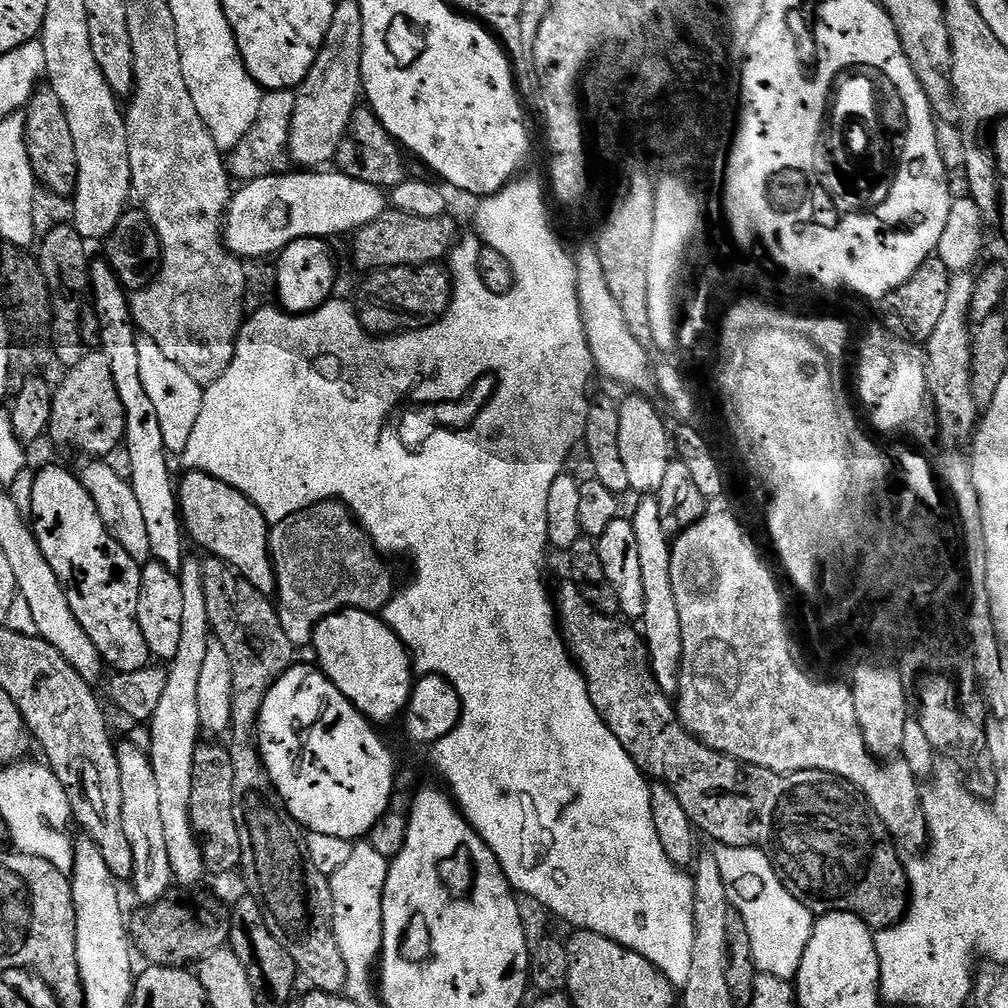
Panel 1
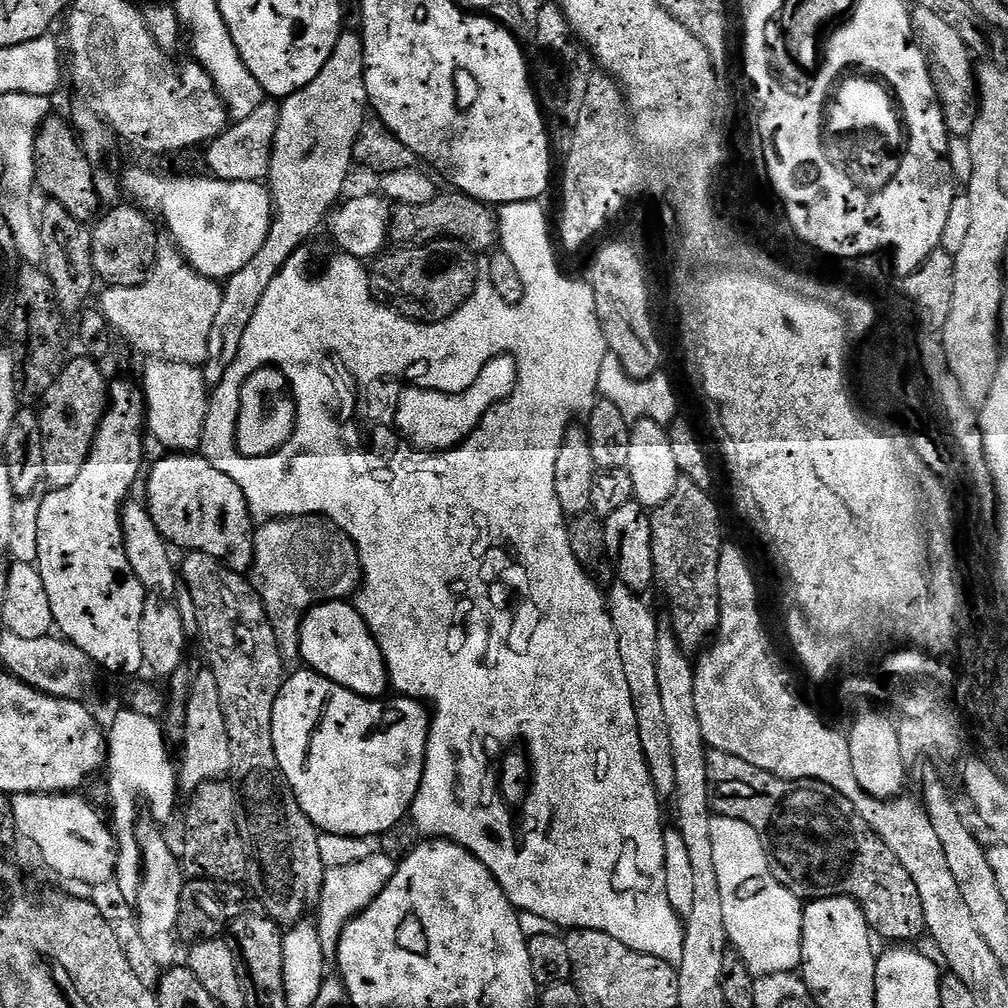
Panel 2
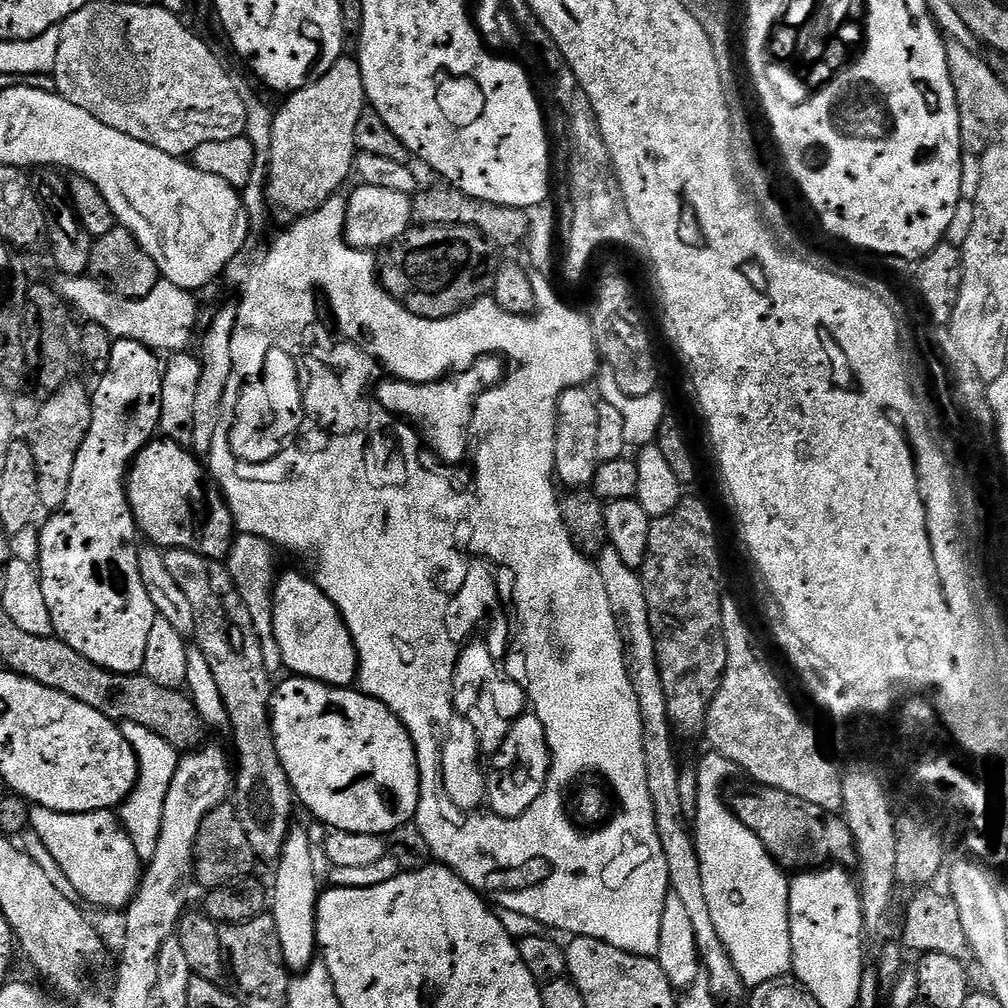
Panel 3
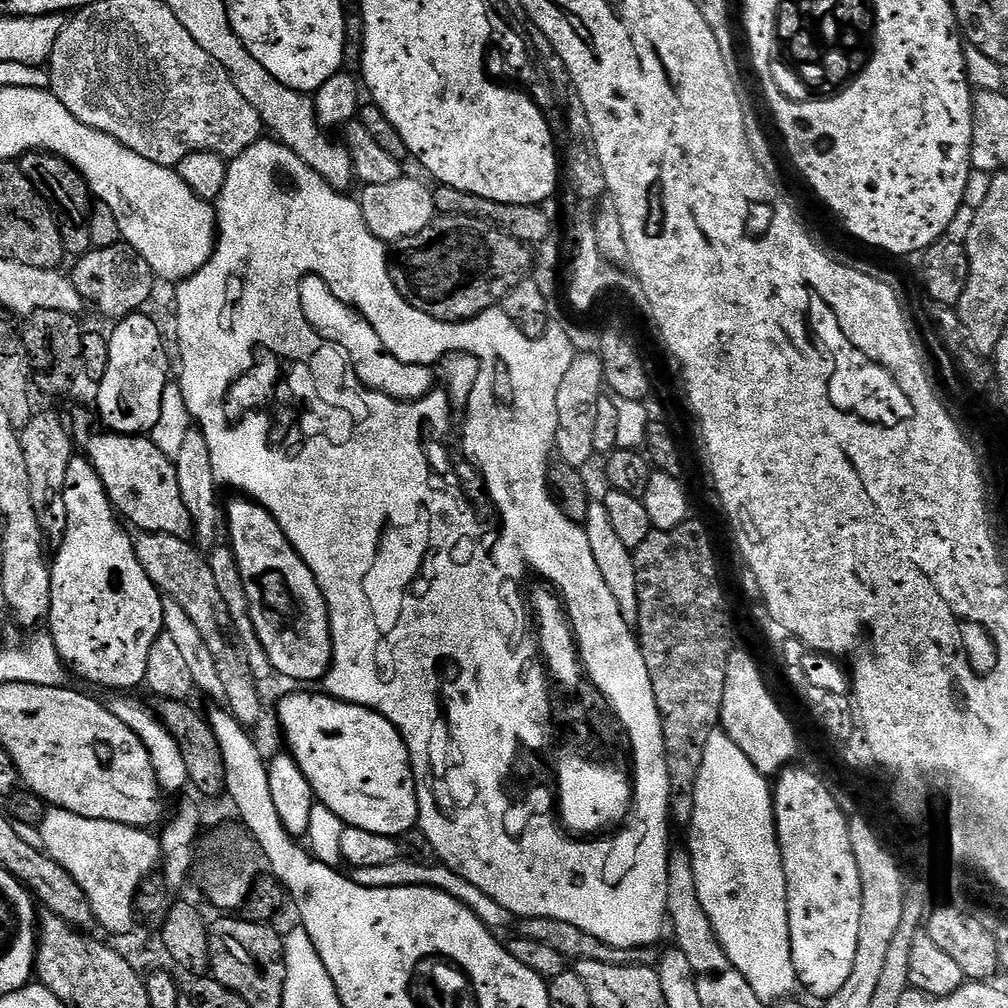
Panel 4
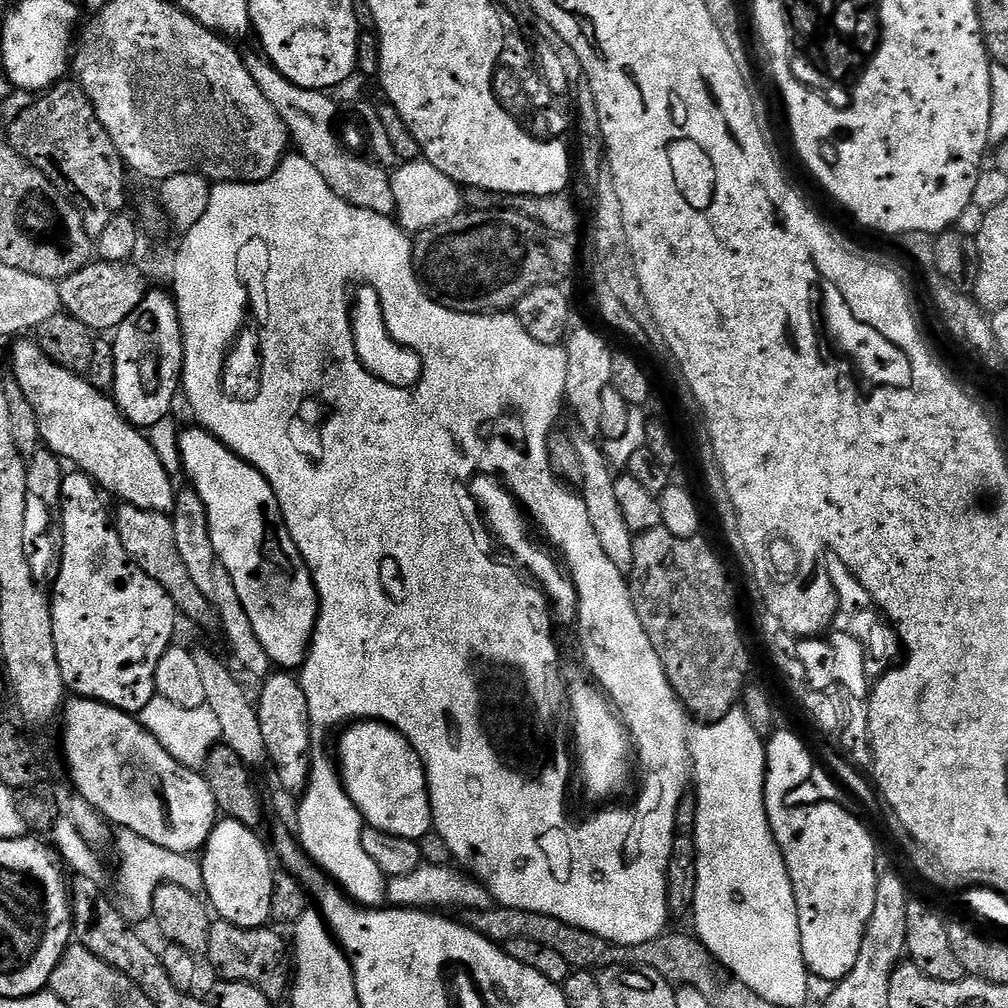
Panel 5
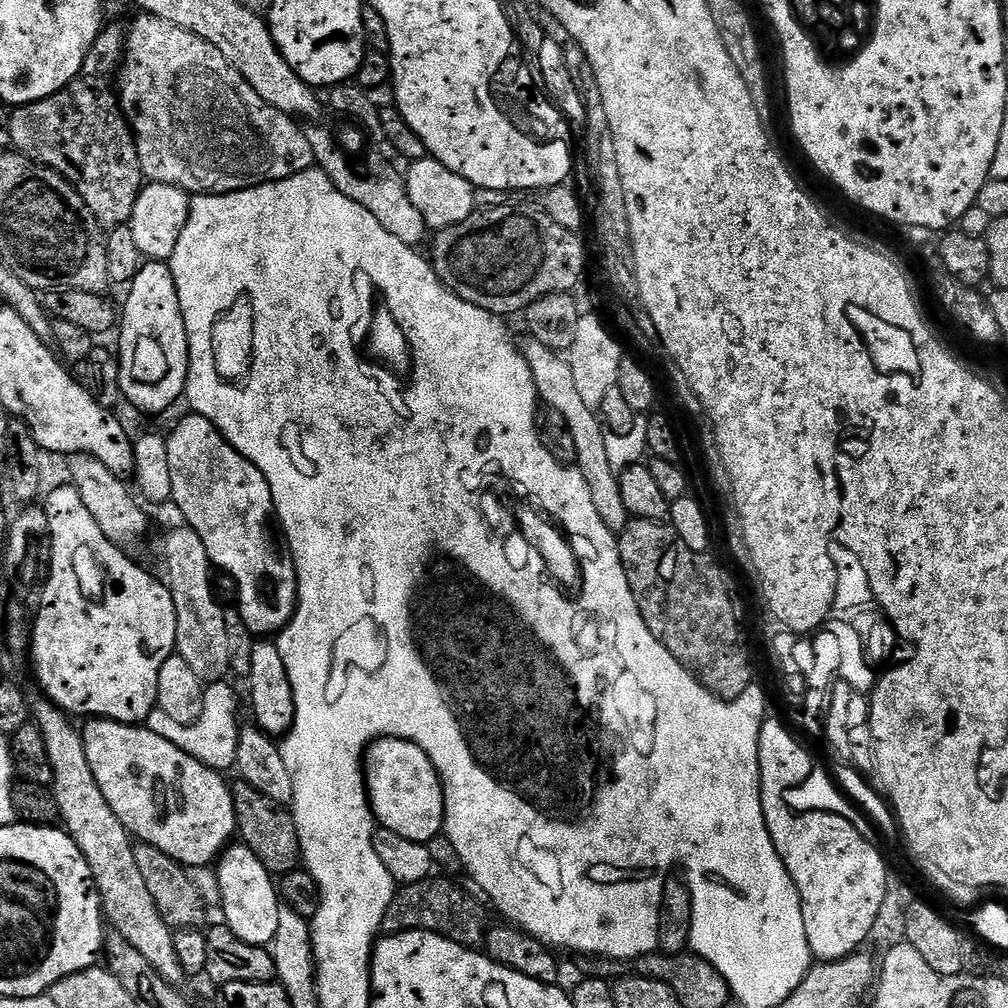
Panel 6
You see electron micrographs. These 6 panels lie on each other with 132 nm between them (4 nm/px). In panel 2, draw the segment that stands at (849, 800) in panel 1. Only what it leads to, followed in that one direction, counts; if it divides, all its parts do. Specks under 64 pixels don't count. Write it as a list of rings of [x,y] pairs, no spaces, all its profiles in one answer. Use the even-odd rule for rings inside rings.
[[[713,751],[708,757],[708,766],[710,769],[713,813],[716,816],[725,816],[726,818],[734,818],[738,822],[746,822],[746,826],[750,826],[760,835],[764,848],[768,852],[768,861],[772,867],[772,873],[776,875],[778,882],[782,886],[786,886],[786,890],[794,893],[800,901],[811,902],[813,900],[821,900],[822,898],[848,896],[855,904],[863,908],[868,927],[872,929],[879,939],[881,936],[884,940],[892,940],[888,942],[912,942],[908,940],[916,940],[920,935],[922,937],[925,935],[922,898],[918,898],[918,886],[914,886],[914,878],[910,878],[910,874],[906,874],[906,869],[903,868],[902,862],[898,862],[898,858],[894,858],[894,850],[890,850],[890,846],[886,846],[882,842],[882,838],[860,817],[858,810],[854,810],[854,806],[848,801],[846,796],[842,795],[838,790],[831,788],[829,784],[823,784],[817,780],[787,780],[786,778],[778,778],[772,772],[758,770],[758,766],[750,766],[750,762],[742,762],[742,758],[734,758],[734,754],[726,754],[725,752]]]

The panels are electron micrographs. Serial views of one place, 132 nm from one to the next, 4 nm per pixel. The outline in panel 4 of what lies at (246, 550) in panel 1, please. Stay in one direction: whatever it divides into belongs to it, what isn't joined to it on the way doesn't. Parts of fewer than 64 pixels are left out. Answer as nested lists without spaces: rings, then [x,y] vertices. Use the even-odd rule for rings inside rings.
[[[100,430],[97,436],[85,442],[84,448],[88,451],[85,452],[87,459],[102,478],[113,508],[129,525],[140,528],[136,530],[141,533],[157,532],[185,538],[193,535],[190,510],[182,500],[175,463],[158,450],[154,441],[143,435],[122,436]]]

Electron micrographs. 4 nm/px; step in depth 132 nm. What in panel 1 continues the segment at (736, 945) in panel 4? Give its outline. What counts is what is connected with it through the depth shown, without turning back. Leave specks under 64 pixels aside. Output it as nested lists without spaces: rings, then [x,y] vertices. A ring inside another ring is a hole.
[[[727,848],[716,852],[722,870],[724,885],[728,891],[731,907],[742,914],[746,930],[753,946],[753,962],[757,969],[766,974],[774,974],[783,980],[792,980],[800,969],[802,954],[810,942],[813,912],[780,881],[780,875],[768,858],[767,852],[760,848]]]

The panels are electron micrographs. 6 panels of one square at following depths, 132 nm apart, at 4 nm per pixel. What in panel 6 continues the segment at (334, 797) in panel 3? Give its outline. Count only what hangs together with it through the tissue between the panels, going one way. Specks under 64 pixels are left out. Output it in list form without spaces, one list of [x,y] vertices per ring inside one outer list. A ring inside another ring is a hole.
[[[396,736],[373,739],[364,754],[364,779],[368,803],[372,805],[372,815],[379,827],[394,830],[394,834],[402,834],[402,838],[410,838],[410,842],[426,845],[444,832],[444,785],[428,755],[414,746],[414,742],[399,740]]]

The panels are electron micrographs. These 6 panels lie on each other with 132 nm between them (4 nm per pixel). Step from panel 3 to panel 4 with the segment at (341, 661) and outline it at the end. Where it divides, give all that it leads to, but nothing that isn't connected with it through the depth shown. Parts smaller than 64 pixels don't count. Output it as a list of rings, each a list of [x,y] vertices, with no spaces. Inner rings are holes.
[[[236,498],[232,505],[226,508],[226,536],[234,559],[241,566],[252,564],[252,580],[260,584],[260,612],[264,615],[264,624],[272,628],[270,640],[271,657],[276,662],[288,660],[288,676],[292,680],[323,681],[332,665],[332,631],[328,621],[326,598],[314,578],[310,574],[310,566],[302,562],[302,558],[294,550],[294,546],[286,538],[282,526],[266,509],[256,501],[247,498]]]

